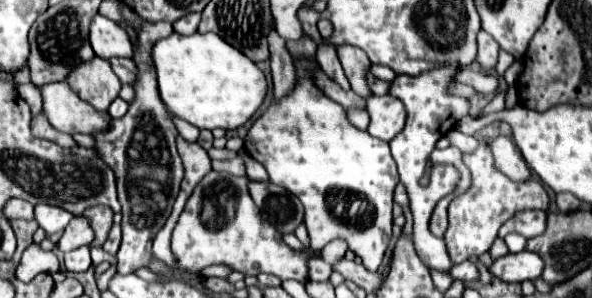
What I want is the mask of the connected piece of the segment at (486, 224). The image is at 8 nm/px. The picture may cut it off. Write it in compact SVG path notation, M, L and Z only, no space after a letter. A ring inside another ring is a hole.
M481 139L481 145L475 153L463 155L463 161L472 174L472 185L466 192L457 195L449 205L449 229L445 233L445 245L449 251L449 259L453 259L455 265L463 263L471 255L479 255L487 251L491 243L497 239L499 227L517 211L523 211L523 209L545 211L549 207L547 191L543 189L539 181L531 177L529 181L515 183L493 167L489 143L491 143L489 139Z

